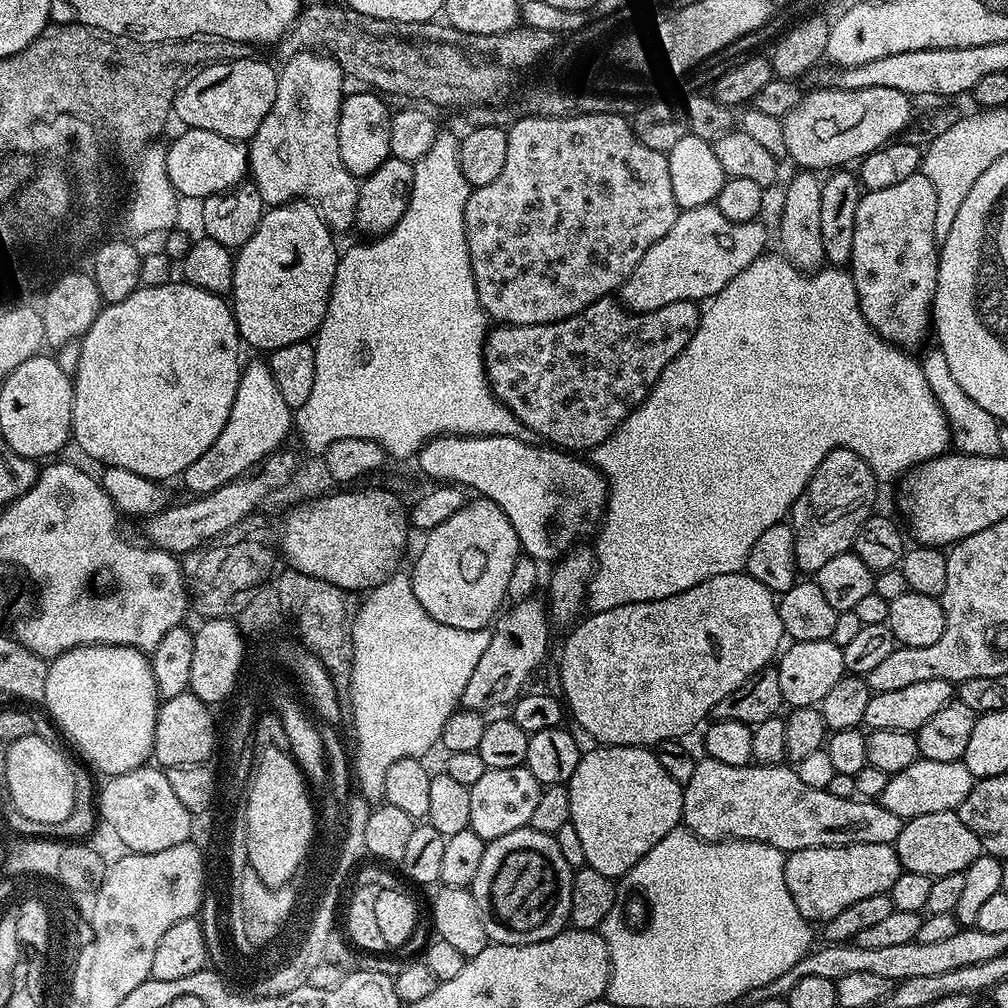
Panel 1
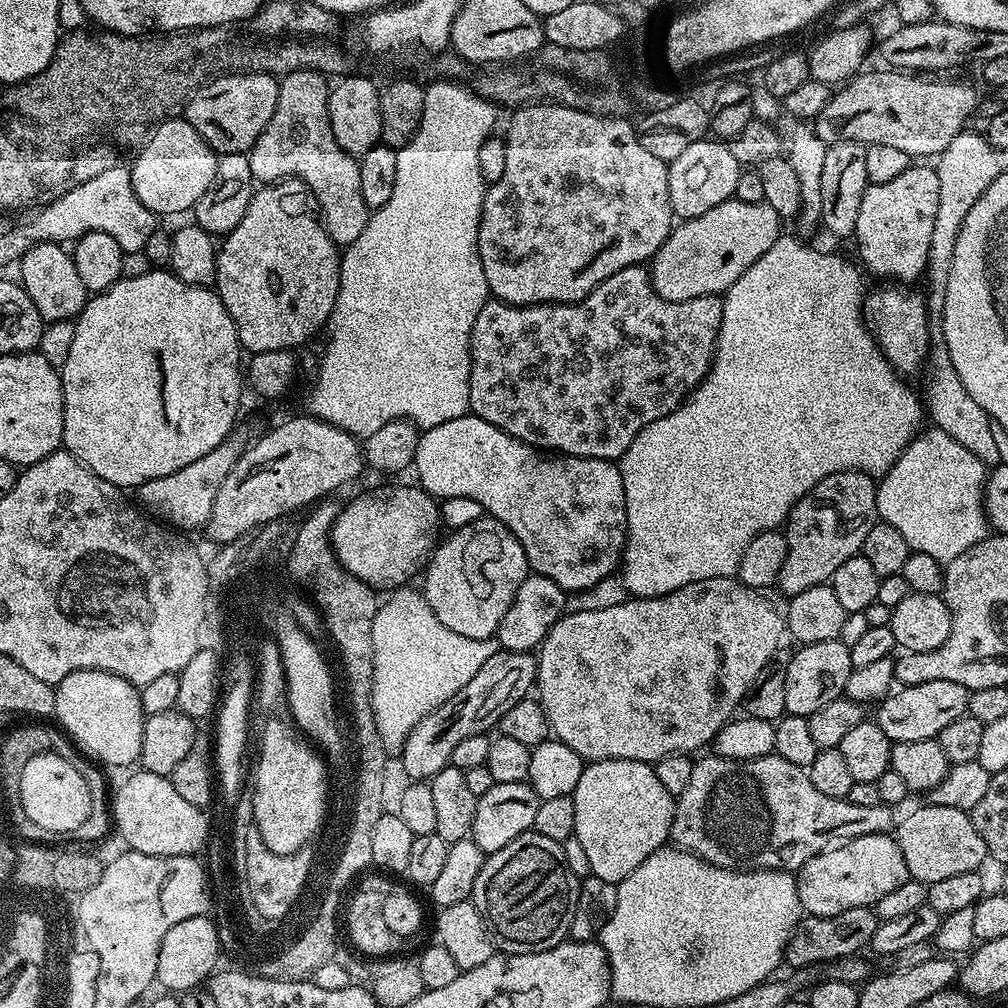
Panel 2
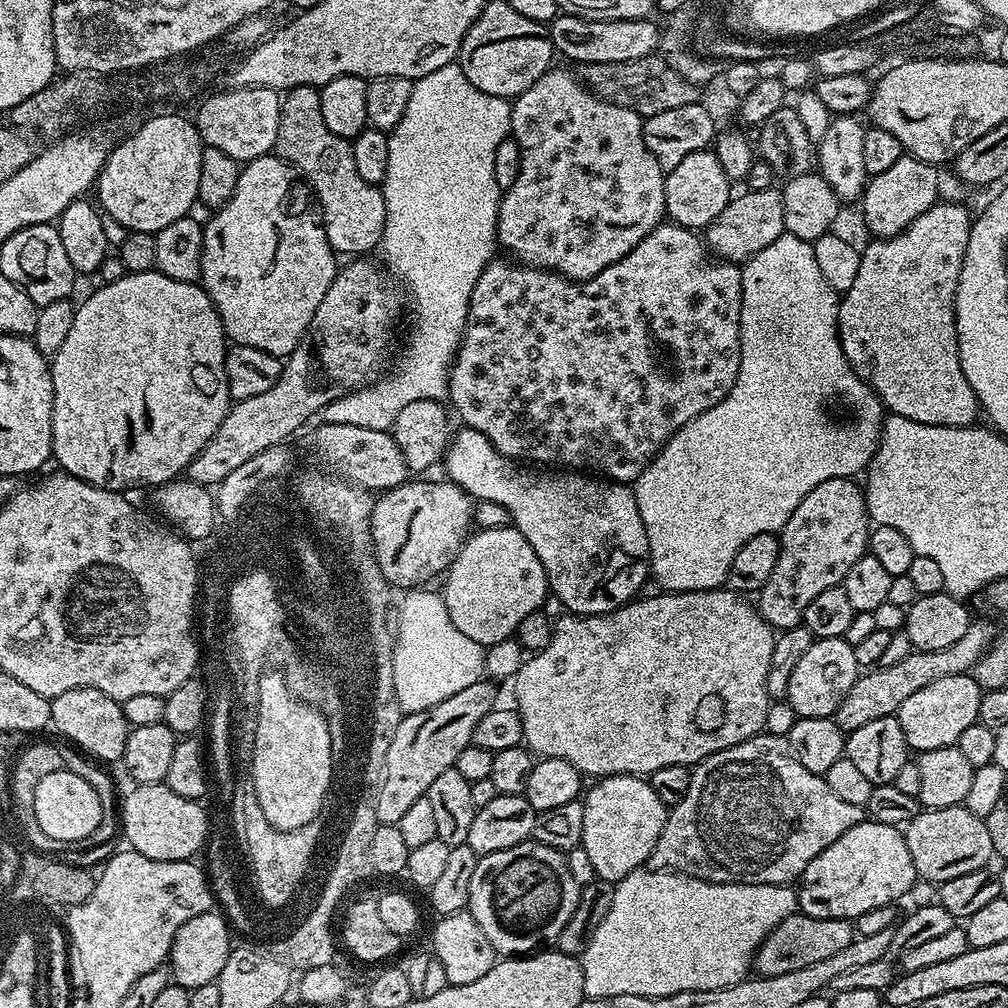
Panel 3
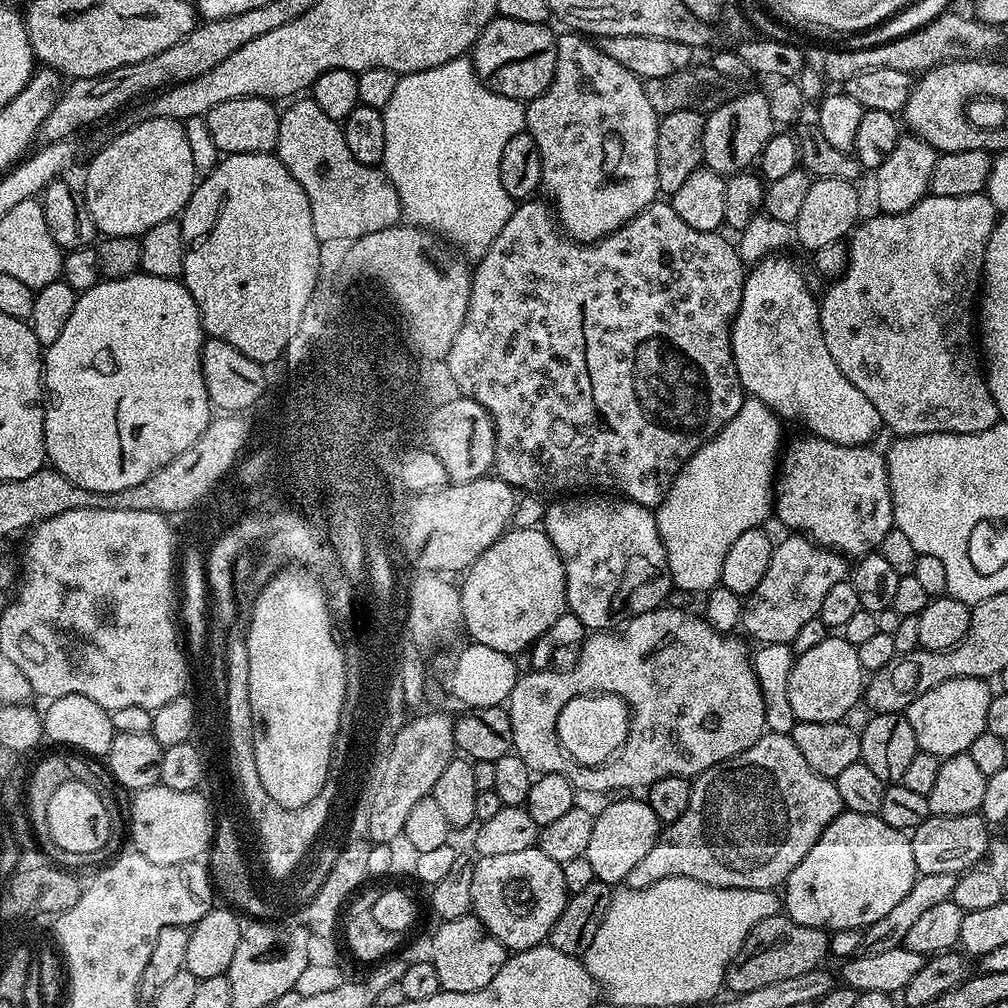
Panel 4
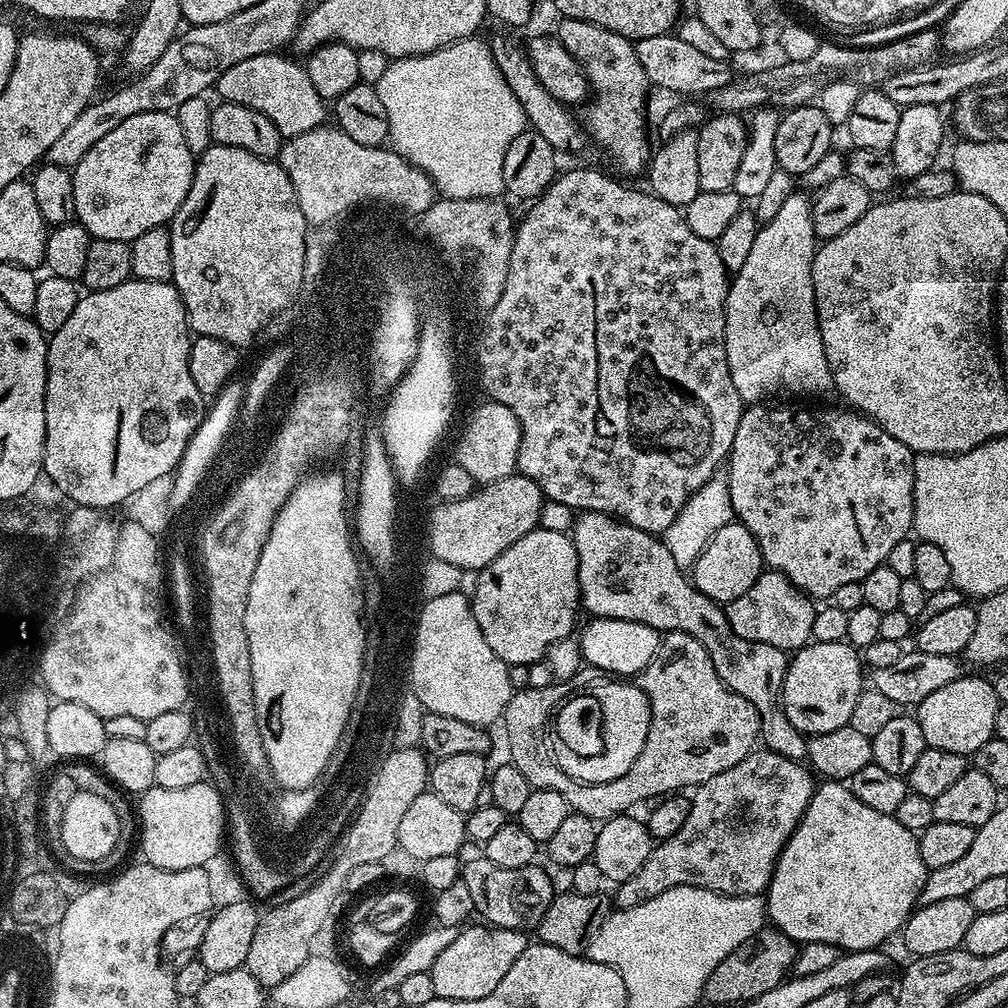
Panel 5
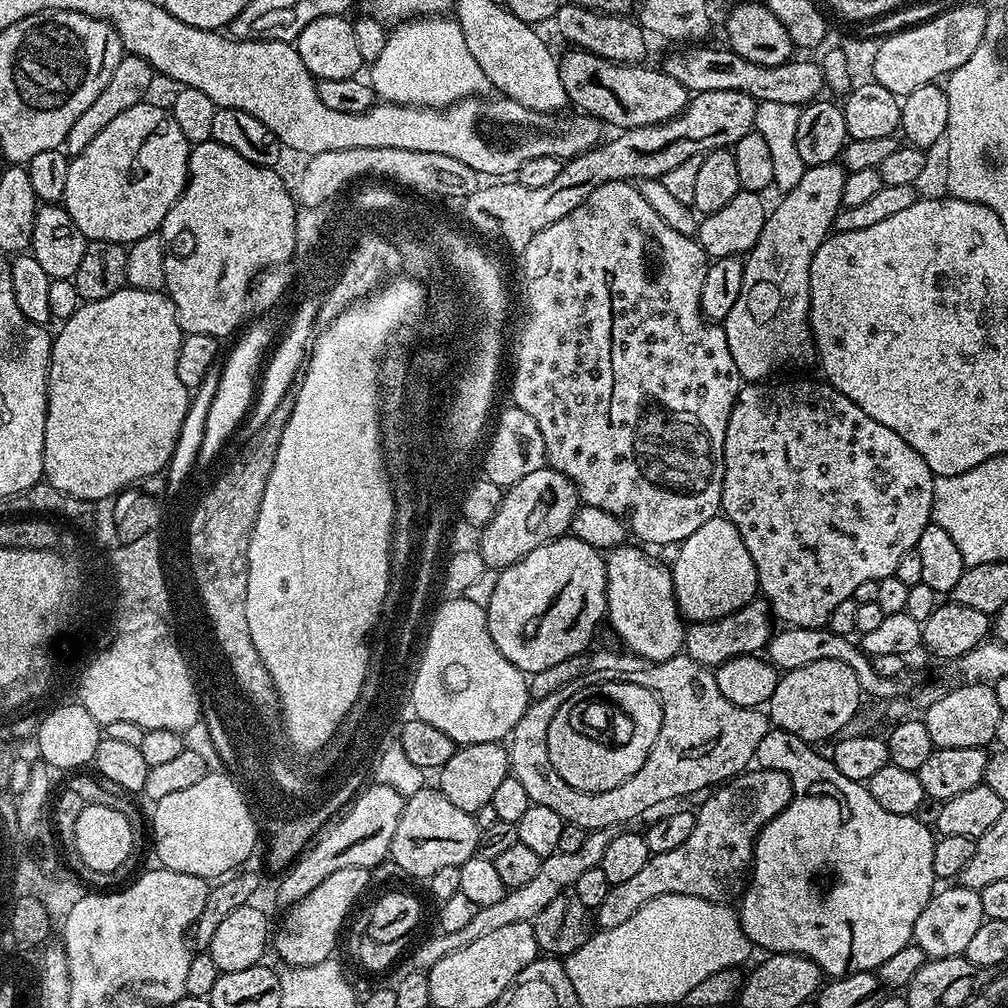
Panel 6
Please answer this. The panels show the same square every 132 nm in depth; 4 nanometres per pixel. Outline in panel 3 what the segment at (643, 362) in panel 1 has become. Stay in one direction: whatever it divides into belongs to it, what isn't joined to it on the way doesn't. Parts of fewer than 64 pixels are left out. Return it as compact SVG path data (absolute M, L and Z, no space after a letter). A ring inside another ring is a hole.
M661 222L630 254L618 262L606 266L602 274L589 280L573 282L557 272L543 268L530 268L519 262L493 258L482 270L478 282L474 282L474 294L470 294L470 310L464 327L464 337L452 364L448 379L448 397L455 415L464 419L467 427L478 430L490 438L490 442L503 456L511 456L520 462L537 460L540 466L563 466L568 470L591 470L601 477L617 482L635 482L662 445L686 422L698 418L710 410L730 390L738 374L740 361L740 311L742 310L742 271L732 262L704 264L706 244L695 231L675 222Z

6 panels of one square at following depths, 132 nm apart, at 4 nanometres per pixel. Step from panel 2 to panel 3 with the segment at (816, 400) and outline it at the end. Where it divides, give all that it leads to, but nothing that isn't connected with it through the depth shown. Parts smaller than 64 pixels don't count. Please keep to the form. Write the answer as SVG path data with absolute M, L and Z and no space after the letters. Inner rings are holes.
M787 234L778 237L774 242L770 242L770 246L766 246L766 250L758 250L758 254L754 254L746 261L742 268L742 310L740 311L740 361L738 362L738 374L734 386L730 390L730 394L726 394L726 398L722 398L722 402L718 402L710 410L706 410L702 414L698 414L698 418L694 418L690 422L686 422L686 426L678 429L661 446L660 452L648 463L643 474L635 480L634 491L636 493L636 501L638 502L638 514L642 514L642 526L646 528L646 542L648 543L648 566L650 576L653 581L657 580L661 584L664 592L708 592L712 588L719 588L727 585L728 575L730 574L730 562L734 562L734 554L738 554L738 550L742 550L742 546L746 542L750 542L750 538L754 538L754 534L766 534L767 532L779 533L781 528L786 526L786 522L790 518L790 514L794 514L794 510L798 510L798 502L802 502L802 498L806 498L806 494L810 494L810 490L814 490L814 486L818 486L821 482L826 482L830 478L849 478L855 477L855 472L863 473L867 469L868 464L874 458L876 447L880 445L880 427L884 425L884 417L886 409L880 403L879 396L872 391L872 387L864 381L863 378L856 375L855 370L848 364L846 354L840 345L840 327L838 326L838 314L840 313L840 305L838 303L838 292L832 289L832 284L827 280L825 269L819 268L815 257L815 250L809 241L798 238L797 236L789 236ZM840 399L842 403L848 407L848 412L852 415L852 421L844 420L839 424L838 421L832 420L832 416L828 413L828 407Z

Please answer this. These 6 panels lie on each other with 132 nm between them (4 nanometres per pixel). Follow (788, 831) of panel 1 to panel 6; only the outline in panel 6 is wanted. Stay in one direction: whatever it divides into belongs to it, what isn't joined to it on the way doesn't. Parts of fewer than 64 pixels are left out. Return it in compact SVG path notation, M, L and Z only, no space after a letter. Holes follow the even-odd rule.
M771 766L755 770L745 770L708 794L713 796L705 795L704 805L695 809L696 821L690 838L674 850L649 855L638 874L633 874L627 882L614 884L602 906L594 909L595 923L601 929L622 926L646 902L662 894L686 894L715 904L735 901L749 879L758 834L792 797L792 779L783 770Z

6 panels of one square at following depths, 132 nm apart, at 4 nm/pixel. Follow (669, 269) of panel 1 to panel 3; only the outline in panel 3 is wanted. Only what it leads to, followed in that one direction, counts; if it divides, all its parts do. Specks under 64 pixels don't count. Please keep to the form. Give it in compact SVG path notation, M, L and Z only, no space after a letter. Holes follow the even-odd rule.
M773 186L766 190L744 190L744 193L733 195L729 200L726 210L714 218L714 222L708 225L706 229L706 248L713 257L719 258L724 262L746 262L758 250L766 250L770 242L774 242L778 237L785 235L784 215L782 214L782 198L780 197L780 188Z

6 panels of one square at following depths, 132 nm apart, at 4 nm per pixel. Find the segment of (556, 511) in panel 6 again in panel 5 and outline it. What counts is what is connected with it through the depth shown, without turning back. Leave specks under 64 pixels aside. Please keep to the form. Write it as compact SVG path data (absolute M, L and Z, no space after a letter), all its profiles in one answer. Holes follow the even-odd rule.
M519 474L477 487L452 507L436 513L432 531L436 553L461 570L484 568L494 562L502 550L514 546L518 538L526 538L526 534L538 527L545 499L544 491L536 483Z

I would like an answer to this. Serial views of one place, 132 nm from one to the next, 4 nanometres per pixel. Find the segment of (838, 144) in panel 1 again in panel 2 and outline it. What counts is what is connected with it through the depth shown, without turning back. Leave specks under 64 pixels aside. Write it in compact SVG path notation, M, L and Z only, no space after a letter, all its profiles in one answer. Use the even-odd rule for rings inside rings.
M869 70L861 71L859 74L852 77L843 86L837 87L831 93L829 101L826 102L825 109L818 113L814 119L814 127L818 138L827 146L836 143L852 142L862 145L877 144L878 146L894 146L898 150L906 150L909 158L916 156L932 156L931 158L939 157L942 150L946 150L946 146L950 146L950 142L954 142L954 138L959 132L965 131L969 127L968 119L976 112L976 107L979 109L982 104L981 93L976 93L976 88L972 84L963 84L960 80L952 82L942 82L940 78L929 78L924 74L913 74L903 70L883 70L884 72L868 72Z

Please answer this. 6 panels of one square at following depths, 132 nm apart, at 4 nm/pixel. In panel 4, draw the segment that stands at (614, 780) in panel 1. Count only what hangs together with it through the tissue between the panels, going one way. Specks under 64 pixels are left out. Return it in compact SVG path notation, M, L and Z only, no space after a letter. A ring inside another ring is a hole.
M624 798L613 799L616 800L613 804L608 804L601 812L597 811L595 813L594 834L590 834L590 846L588 847L587 854L588 861L590 862L590 870L594 870L596 879L613 886L627 881L630 870L634 870L634 866L638 866L638 862L642 862L642 858L646 858L646 854L650 854L650 846L654 846L657 836L662 831L660 820L654 814L654 810L650 810L647 799L620 799Z

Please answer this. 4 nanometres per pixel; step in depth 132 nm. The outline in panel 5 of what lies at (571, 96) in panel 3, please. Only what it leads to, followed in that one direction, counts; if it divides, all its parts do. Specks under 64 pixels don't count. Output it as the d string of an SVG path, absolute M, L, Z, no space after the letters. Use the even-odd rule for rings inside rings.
M567 18L559 22L561 24L557 26L555 35L576 59L594 93L582 108L583 131L590 137L591 143L593 140L616 163L618 171L628 176L636 176L639 172L641 175L650 159L648 120L644 117L650 85L646 70L642 70L642 62L638 62L635 43L622 34L614 34L590 22Z

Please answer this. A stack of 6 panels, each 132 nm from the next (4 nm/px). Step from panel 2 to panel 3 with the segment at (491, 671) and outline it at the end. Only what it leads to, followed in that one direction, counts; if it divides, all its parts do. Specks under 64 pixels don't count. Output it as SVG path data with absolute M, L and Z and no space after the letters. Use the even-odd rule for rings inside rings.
M482 678L474 682L474 686L466 686L466 690L450 694L446 702L438 702L438 706L429 708L421 716L408 714L403 717L394 731L386 755L385 782L378 793L378 824L399 825L406 809L413 802L418 802L418 798L428 795L430 782L434 782L442 770L455 765L458 754L473 743L472 735L478 722L497 707L495 687L495 683Z

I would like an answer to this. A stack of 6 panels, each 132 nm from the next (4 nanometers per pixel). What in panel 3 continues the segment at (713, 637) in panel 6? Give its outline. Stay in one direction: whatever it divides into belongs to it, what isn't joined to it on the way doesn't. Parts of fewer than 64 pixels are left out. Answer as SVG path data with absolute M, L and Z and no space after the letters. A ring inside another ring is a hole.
M843 476L814 486L814 490L798 502L798 510L790 514L786 526L780 529L778 563L774 565L766 586L762 586L758 593L760 617L772 629L795 629L804 619L806 606L810 606L822 590L841 587L850 566L867 553L868 507L864 501L864 489L856 482Z

